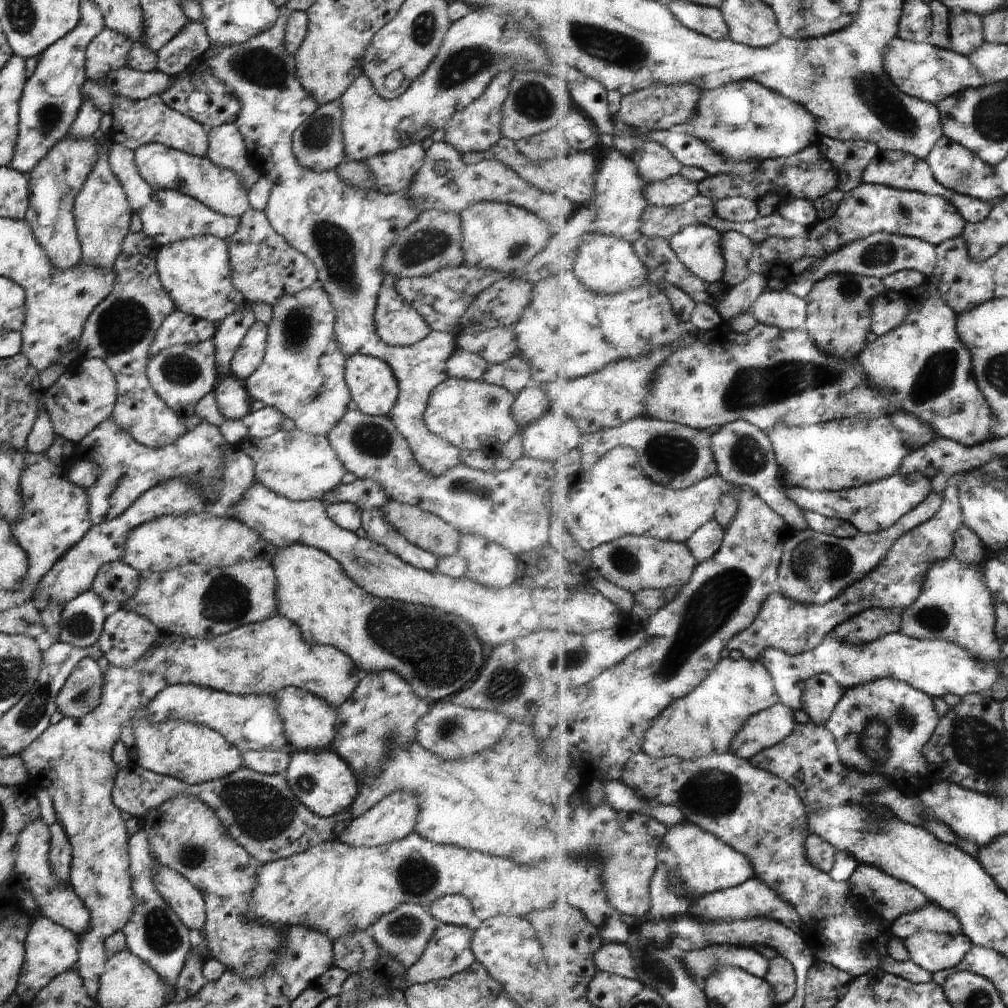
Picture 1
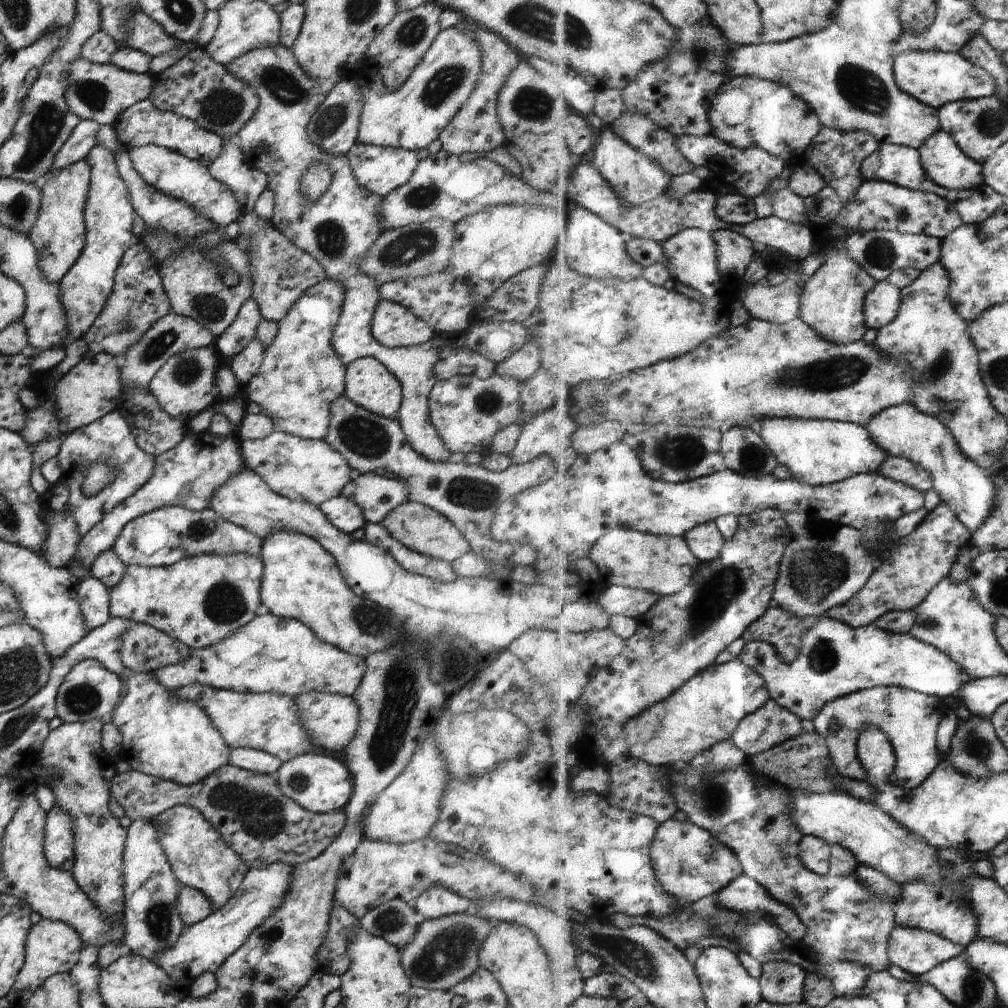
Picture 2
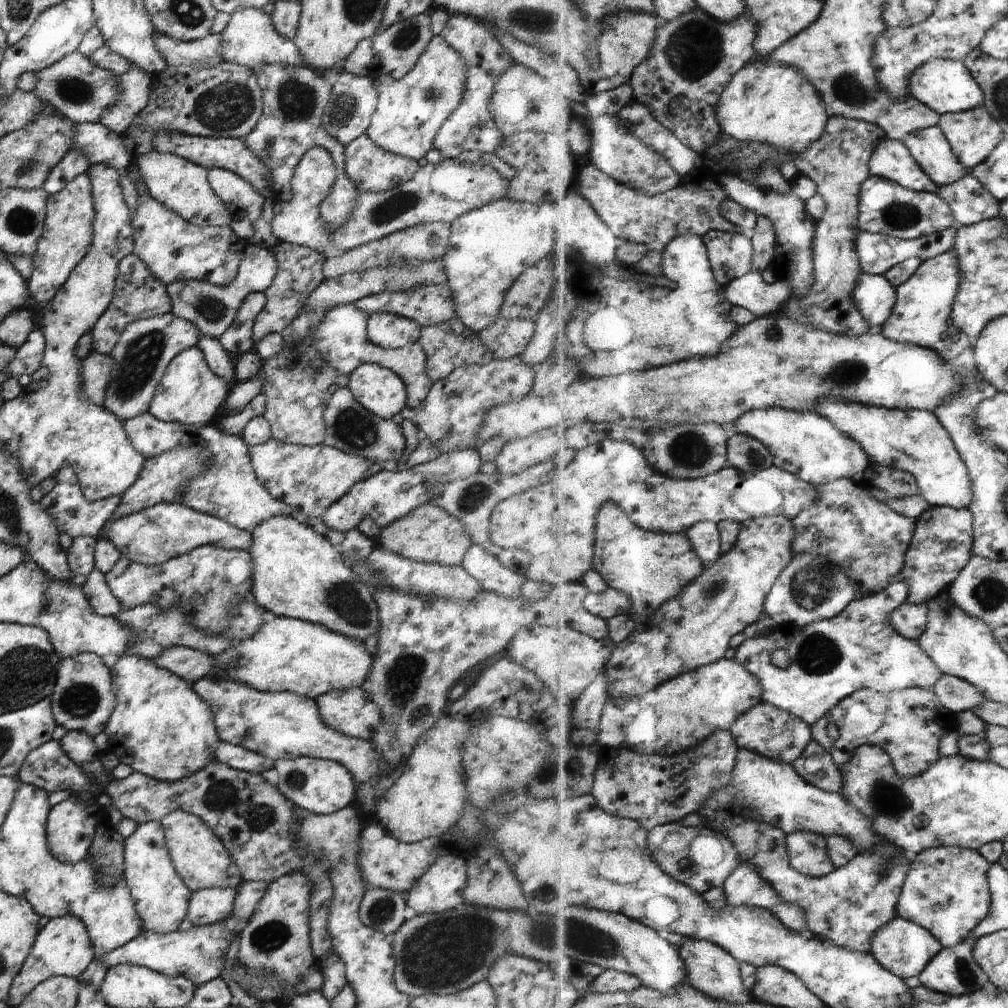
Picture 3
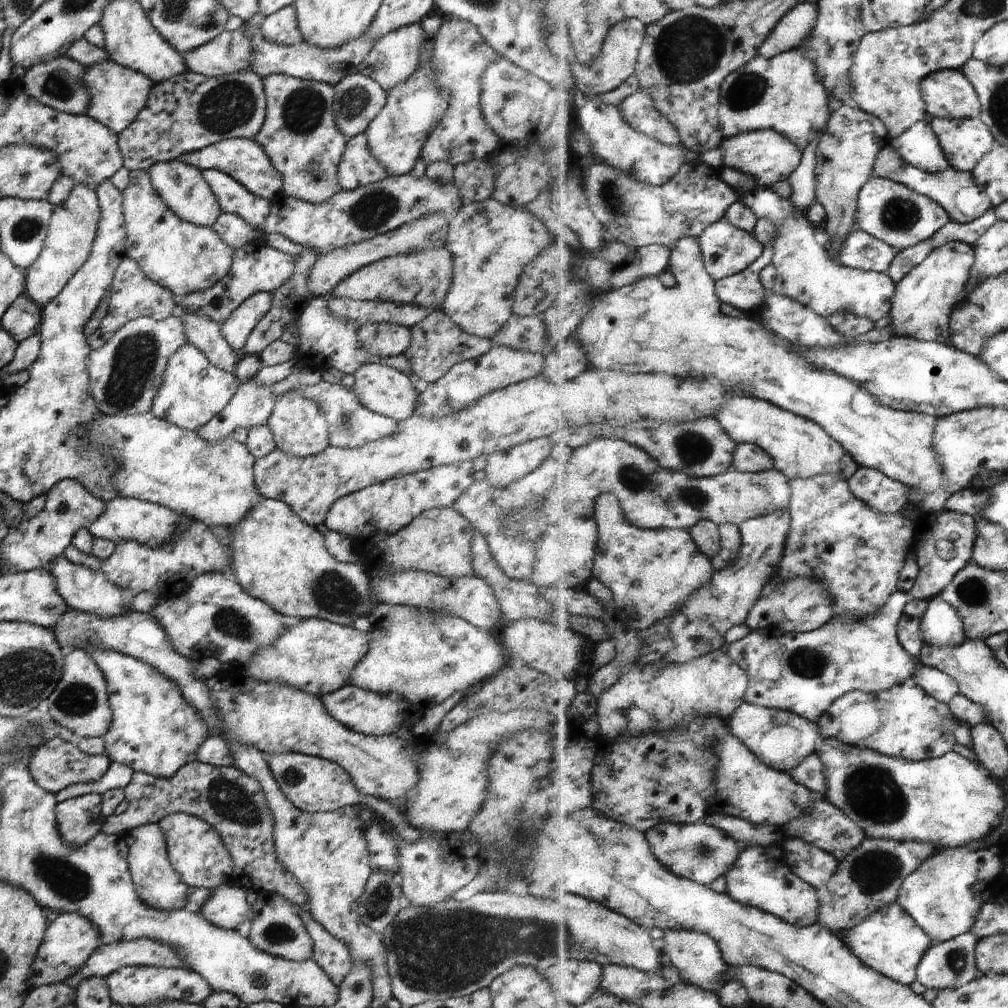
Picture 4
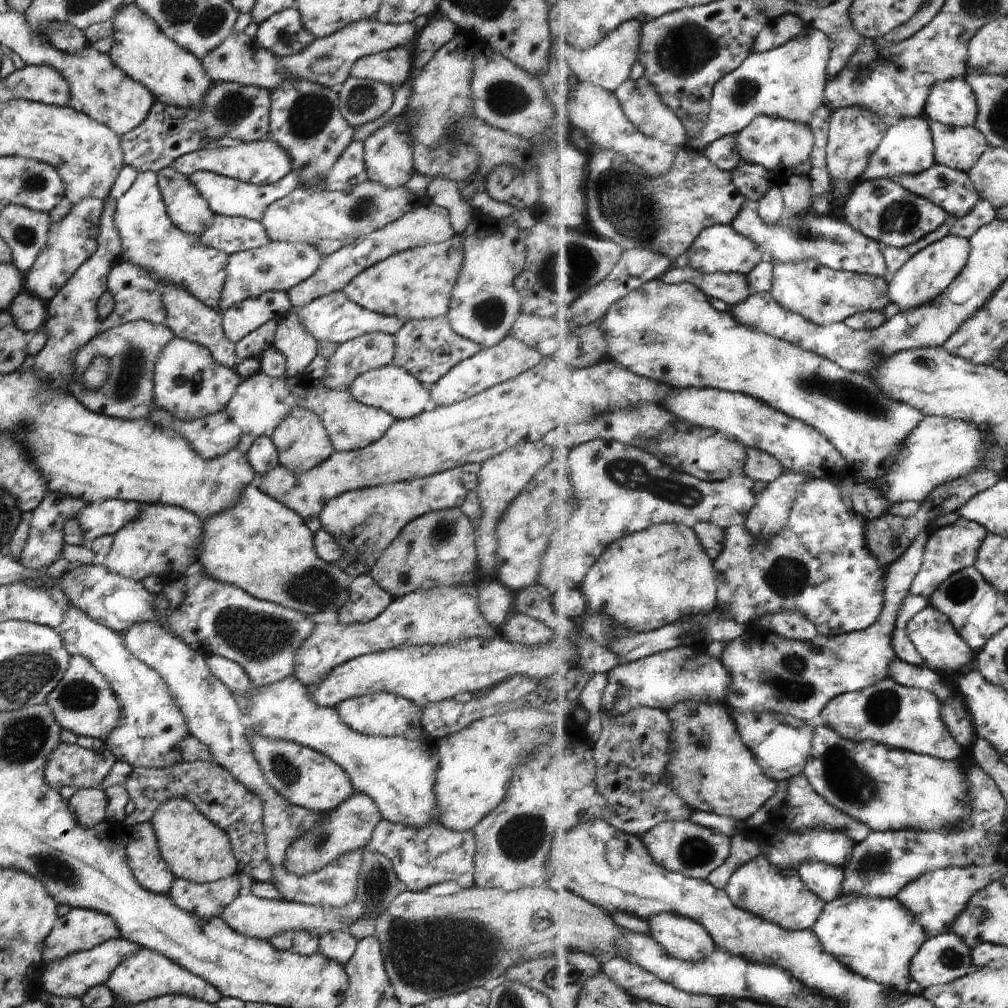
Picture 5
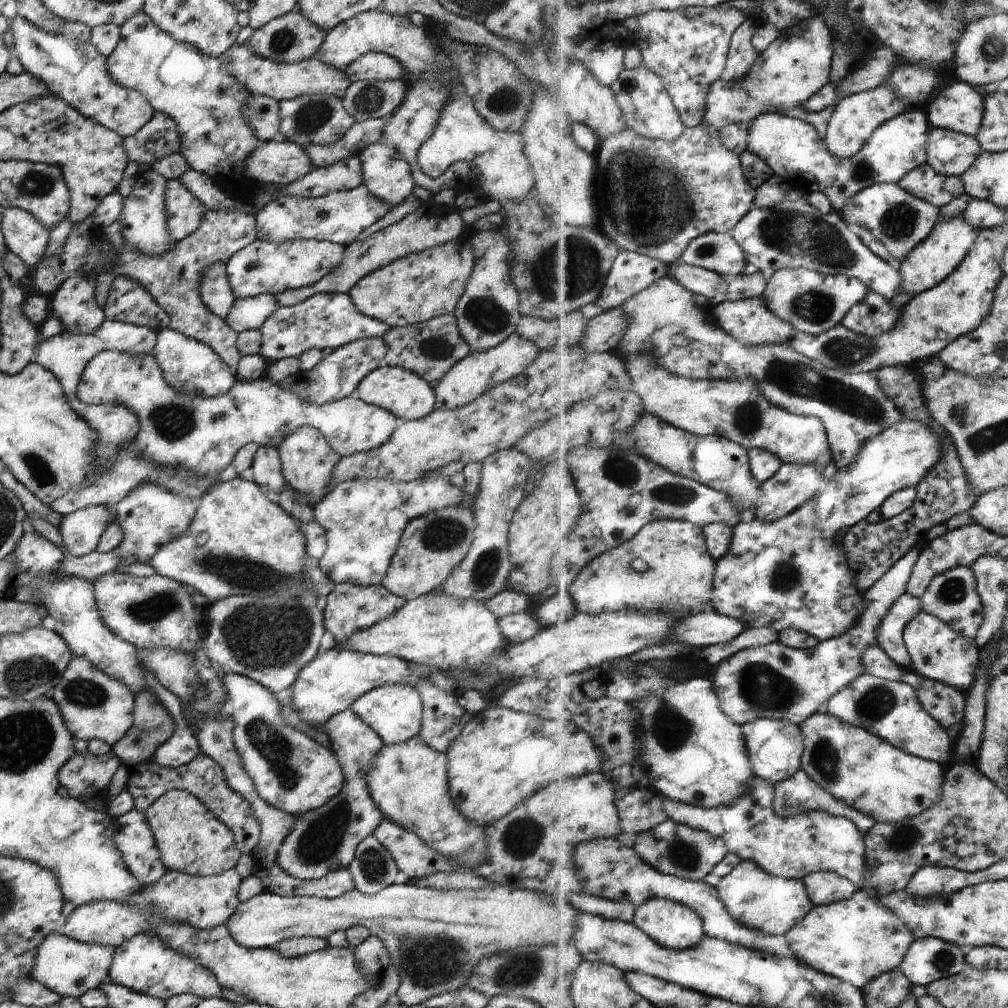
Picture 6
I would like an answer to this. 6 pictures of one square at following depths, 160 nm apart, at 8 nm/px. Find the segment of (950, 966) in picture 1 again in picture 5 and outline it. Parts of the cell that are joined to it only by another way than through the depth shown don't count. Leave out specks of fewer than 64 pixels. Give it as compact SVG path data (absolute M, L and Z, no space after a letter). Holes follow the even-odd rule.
M860 894L839 895L835 900L828 902L820 919L810 931L813 931L814 935L821 939L824 947L832 955L839 957L846 967L852 968L866 979L886 984L901 993L905 992L907 984L913 980L913 957L929 937L920 921L897 897L882 899Z

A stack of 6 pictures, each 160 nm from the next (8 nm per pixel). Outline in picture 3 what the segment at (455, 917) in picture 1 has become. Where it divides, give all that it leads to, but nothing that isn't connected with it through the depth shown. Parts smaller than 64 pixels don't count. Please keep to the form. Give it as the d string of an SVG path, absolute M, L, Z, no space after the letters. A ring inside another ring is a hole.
M440 851L429 868L416 880L416 883L404 894L405 902L417 915L440 913L458 907L464 899L462 890L466 885L466 864L457 853Z

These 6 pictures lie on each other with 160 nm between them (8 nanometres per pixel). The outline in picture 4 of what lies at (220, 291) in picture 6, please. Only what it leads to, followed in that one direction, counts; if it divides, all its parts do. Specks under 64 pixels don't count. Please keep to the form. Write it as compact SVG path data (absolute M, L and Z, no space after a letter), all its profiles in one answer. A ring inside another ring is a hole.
M146 171L128 172L128 183L121 191L126 232L125 257L133 259L141 272L149 279L166 288L173 296L211 289L229 272L234 250L219 238L211 227L200 227L181 220L153 190Z

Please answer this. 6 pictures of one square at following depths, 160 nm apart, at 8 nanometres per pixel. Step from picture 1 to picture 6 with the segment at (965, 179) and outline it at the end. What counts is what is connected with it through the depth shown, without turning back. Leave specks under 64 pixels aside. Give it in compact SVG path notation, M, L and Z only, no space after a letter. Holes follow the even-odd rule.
M921 107L906 108L900 115L877 128L869 142L855 156L841 159L828 151L824 140L822 142L819 140L817 130L804 120L775 112L762 114L751 123L748 150L767 161L775 174L789 182L791 189L802 191L805 195L813 191L821 191L827 196L831 208L836 212L841 212L849 198L866 188L877 183L898 183L908 172L927 163L929 135L933 127L927 111Z

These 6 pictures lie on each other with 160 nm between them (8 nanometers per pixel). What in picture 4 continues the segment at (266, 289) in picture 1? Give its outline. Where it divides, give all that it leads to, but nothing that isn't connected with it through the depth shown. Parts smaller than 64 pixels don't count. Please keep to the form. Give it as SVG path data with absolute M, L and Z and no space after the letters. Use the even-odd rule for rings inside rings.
M303 249L298 255L292 255L295 258L295 268L291 273L290 279L287 279L282 285L270 292L272 296L271 308L251 329L240 352L257 356L269 343L279 339L284 329L296 320L298 314L301 314L302 308L305 308L313 298L307 288L306 280L318 255L313 249Z

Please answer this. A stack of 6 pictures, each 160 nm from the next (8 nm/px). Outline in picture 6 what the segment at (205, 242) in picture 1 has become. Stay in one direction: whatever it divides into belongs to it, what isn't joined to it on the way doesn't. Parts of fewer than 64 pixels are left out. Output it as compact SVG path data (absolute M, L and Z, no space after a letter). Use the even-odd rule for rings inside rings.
M255 239L234 252L224 264L226 277L235 299L277 293L306 287L330 273L341 262L343 245L305 239L273 244Z

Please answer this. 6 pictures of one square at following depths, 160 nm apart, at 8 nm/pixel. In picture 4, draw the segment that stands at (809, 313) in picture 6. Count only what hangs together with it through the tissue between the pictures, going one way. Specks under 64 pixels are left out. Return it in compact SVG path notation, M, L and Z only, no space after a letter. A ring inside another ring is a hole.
M759 184L746 193L735 192L739 199L753 209L757 219L771 219L776 226L778 235L774 240L772 258L777 269L773 288L775 293L808 306L825 318L837 313L853 313L874 321L889 316L892 298L896 294L896 282L887 273L846 267L831 260L819 237L819 226L807 220L806 213L798 211L789 198L780 195L773 188Z

